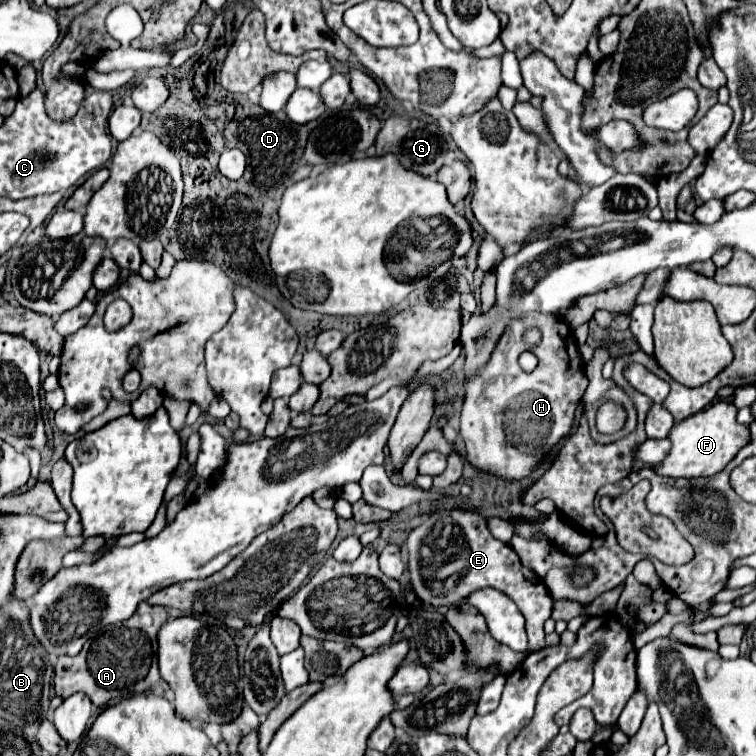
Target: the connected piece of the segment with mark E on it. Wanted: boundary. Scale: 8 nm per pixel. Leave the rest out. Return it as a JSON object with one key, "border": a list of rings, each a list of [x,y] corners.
{"border":[[[450,509],[446,513],[436,511],[424,517],[424,521],[408,535],[408,573],[416,595],[424,603],[436,607],[466,599],[472,591],[484,587],[494,587],[506,593],[526,617],[530,651],[540,651],[546,647],[544,621],[550,617],[552,609],[552,599],[546,585],[538,579],[538,575],[534,575],[534,571],[522,567],[510,545],[490,535],[484,517],[464,509]]]}

